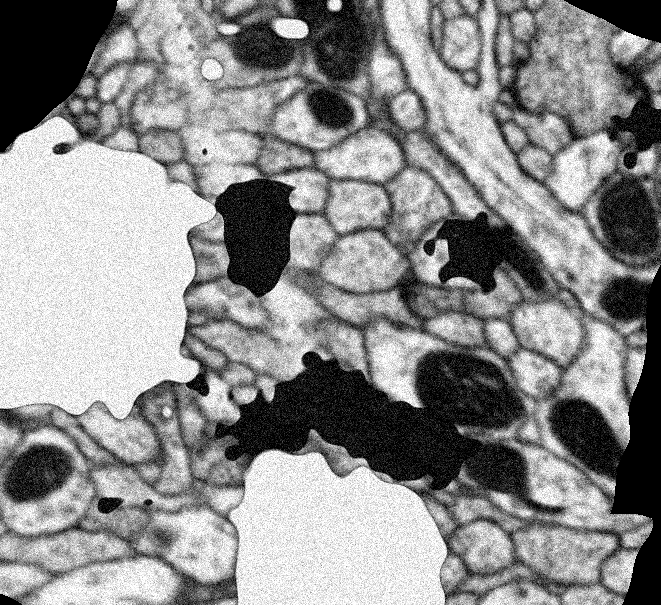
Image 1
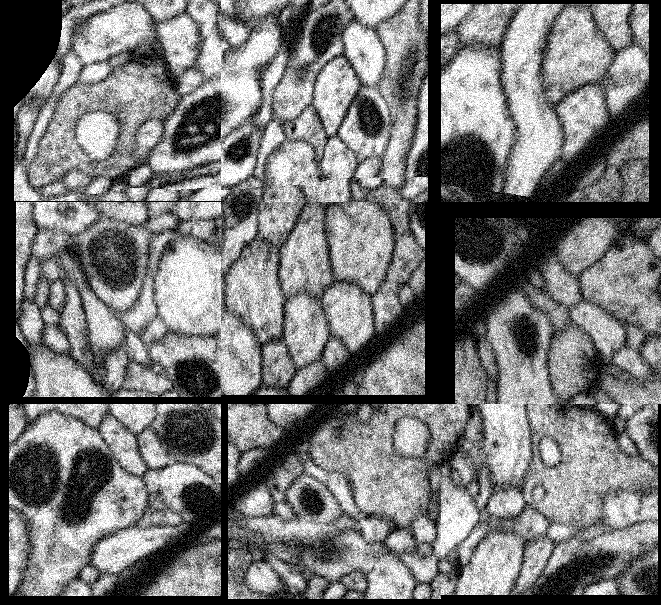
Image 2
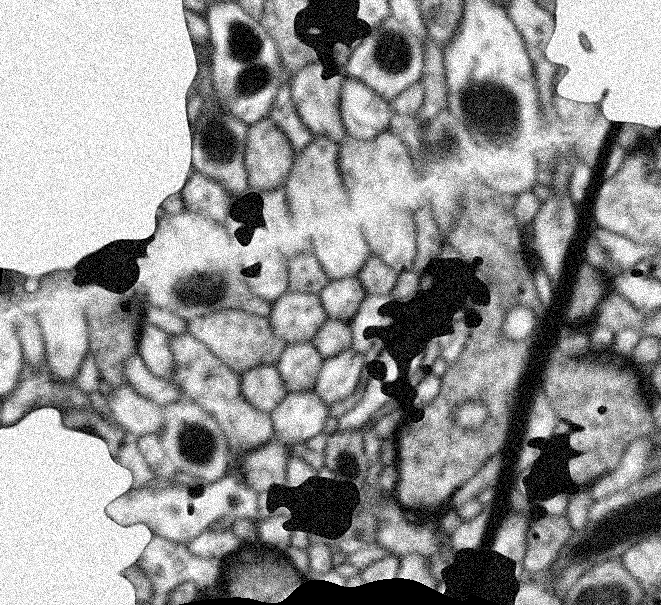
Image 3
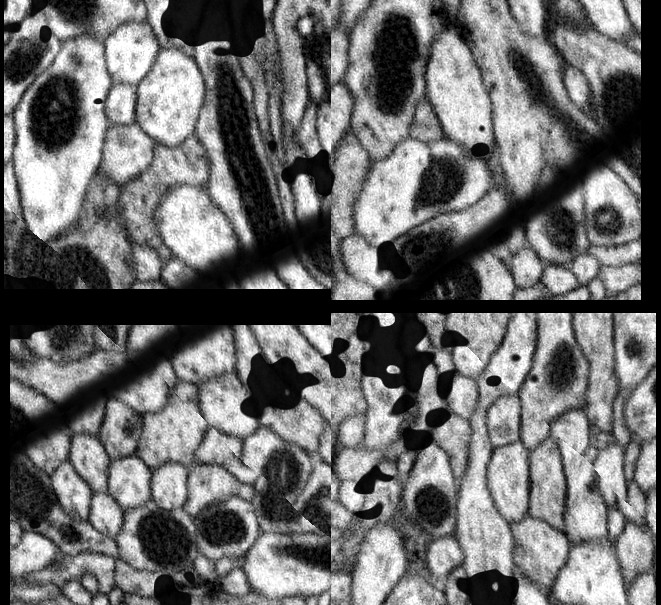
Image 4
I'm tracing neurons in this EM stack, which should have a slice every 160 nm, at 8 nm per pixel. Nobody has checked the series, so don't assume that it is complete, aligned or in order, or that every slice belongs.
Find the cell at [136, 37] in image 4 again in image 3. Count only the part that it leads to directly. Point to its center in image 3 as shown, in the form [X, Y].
[392, 58]

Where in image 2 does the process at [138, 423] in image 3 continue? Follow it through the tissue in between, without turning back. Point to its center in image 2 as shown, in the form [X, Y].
[120, 441]

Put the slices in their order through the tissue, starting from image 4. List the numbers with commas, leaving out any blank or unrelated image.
4, 1, 2, 3

